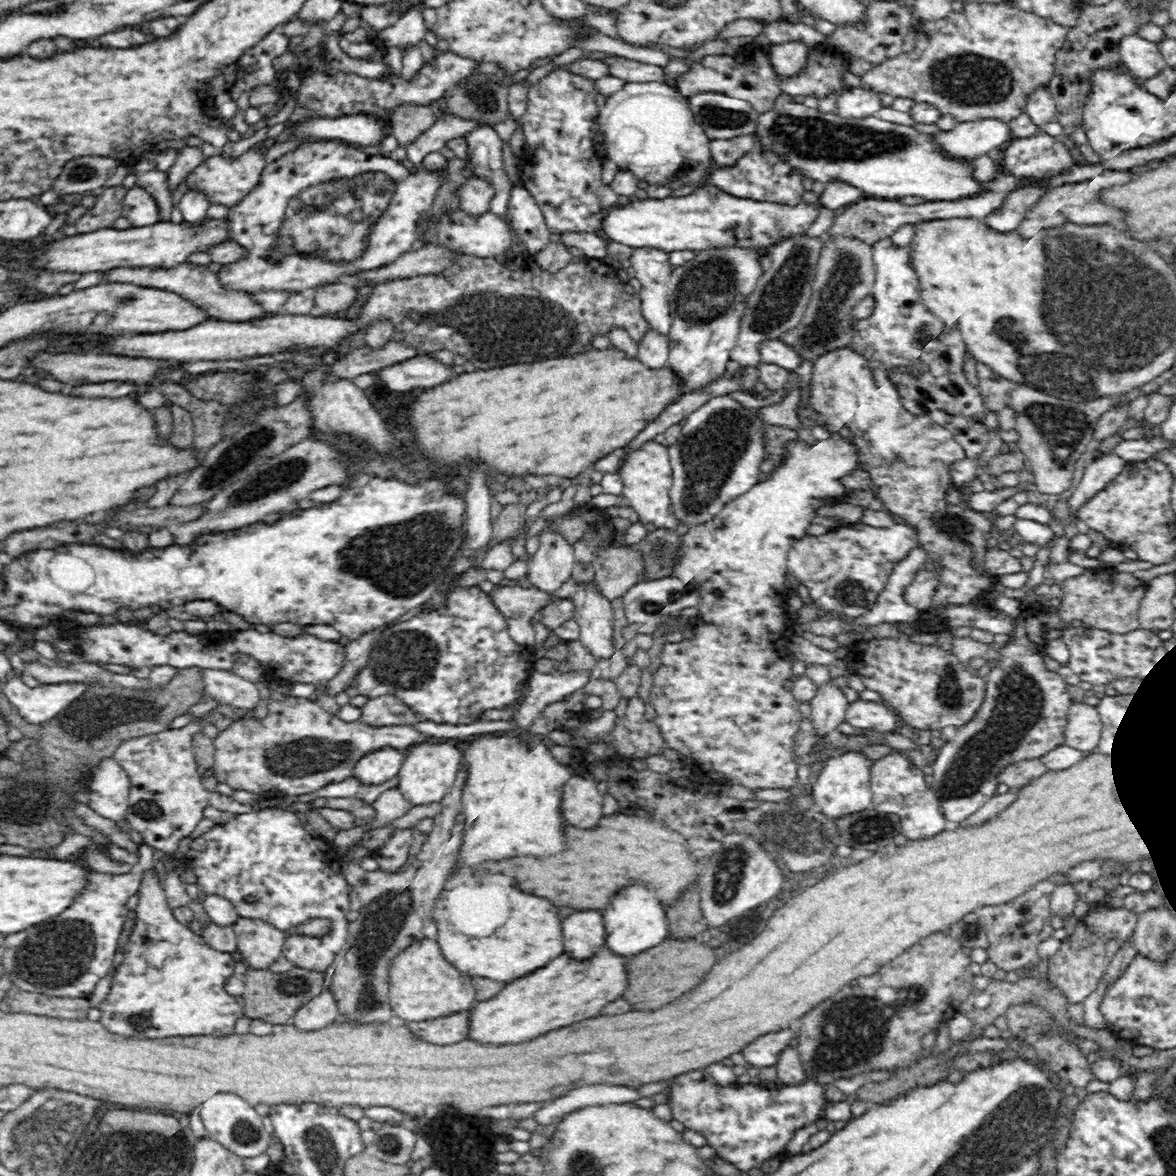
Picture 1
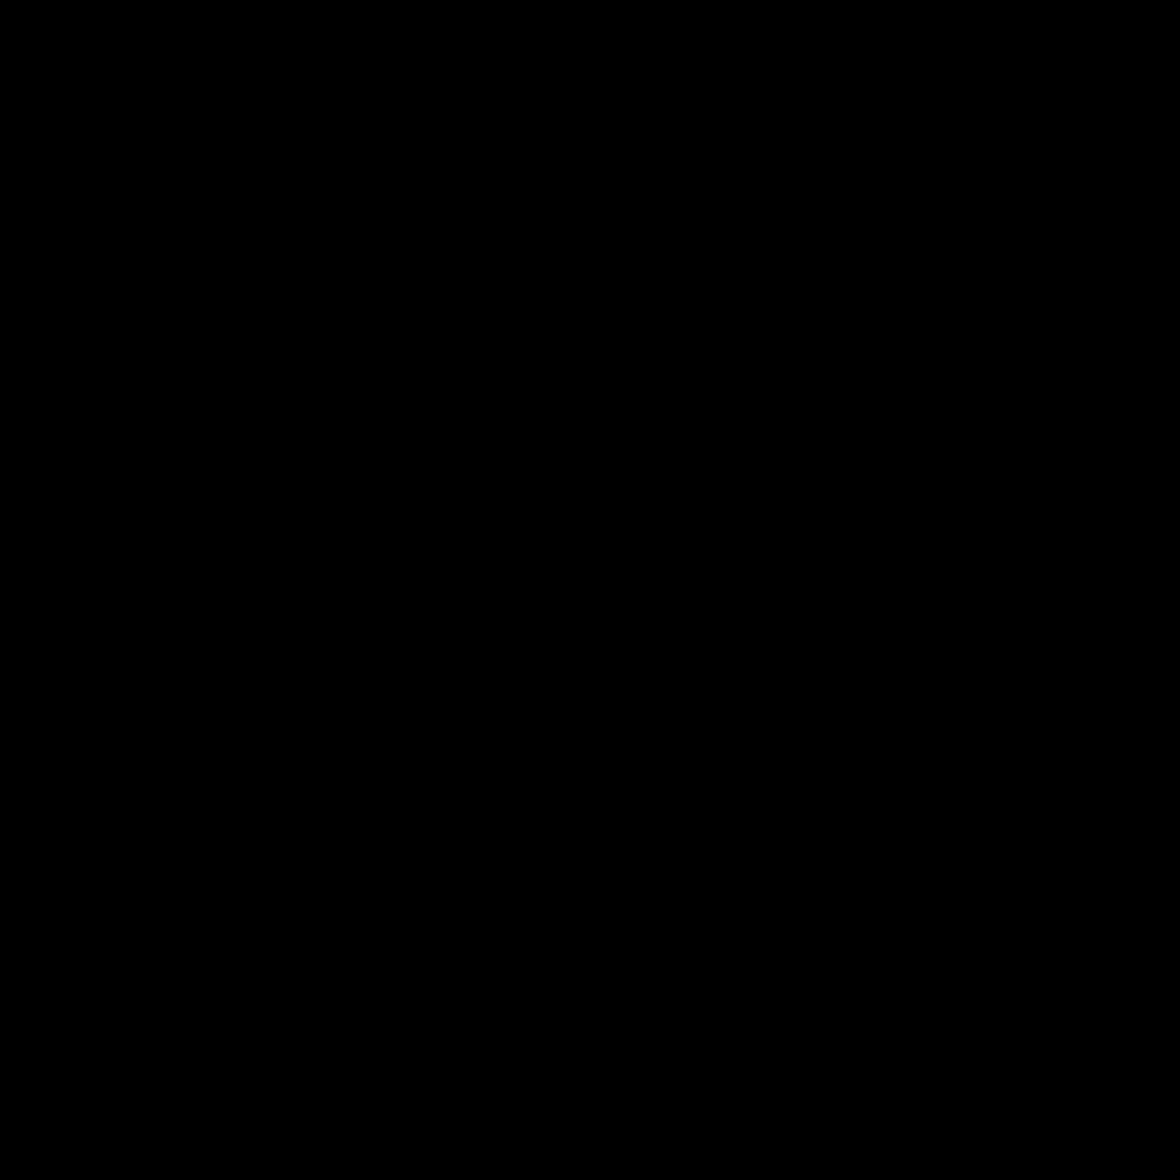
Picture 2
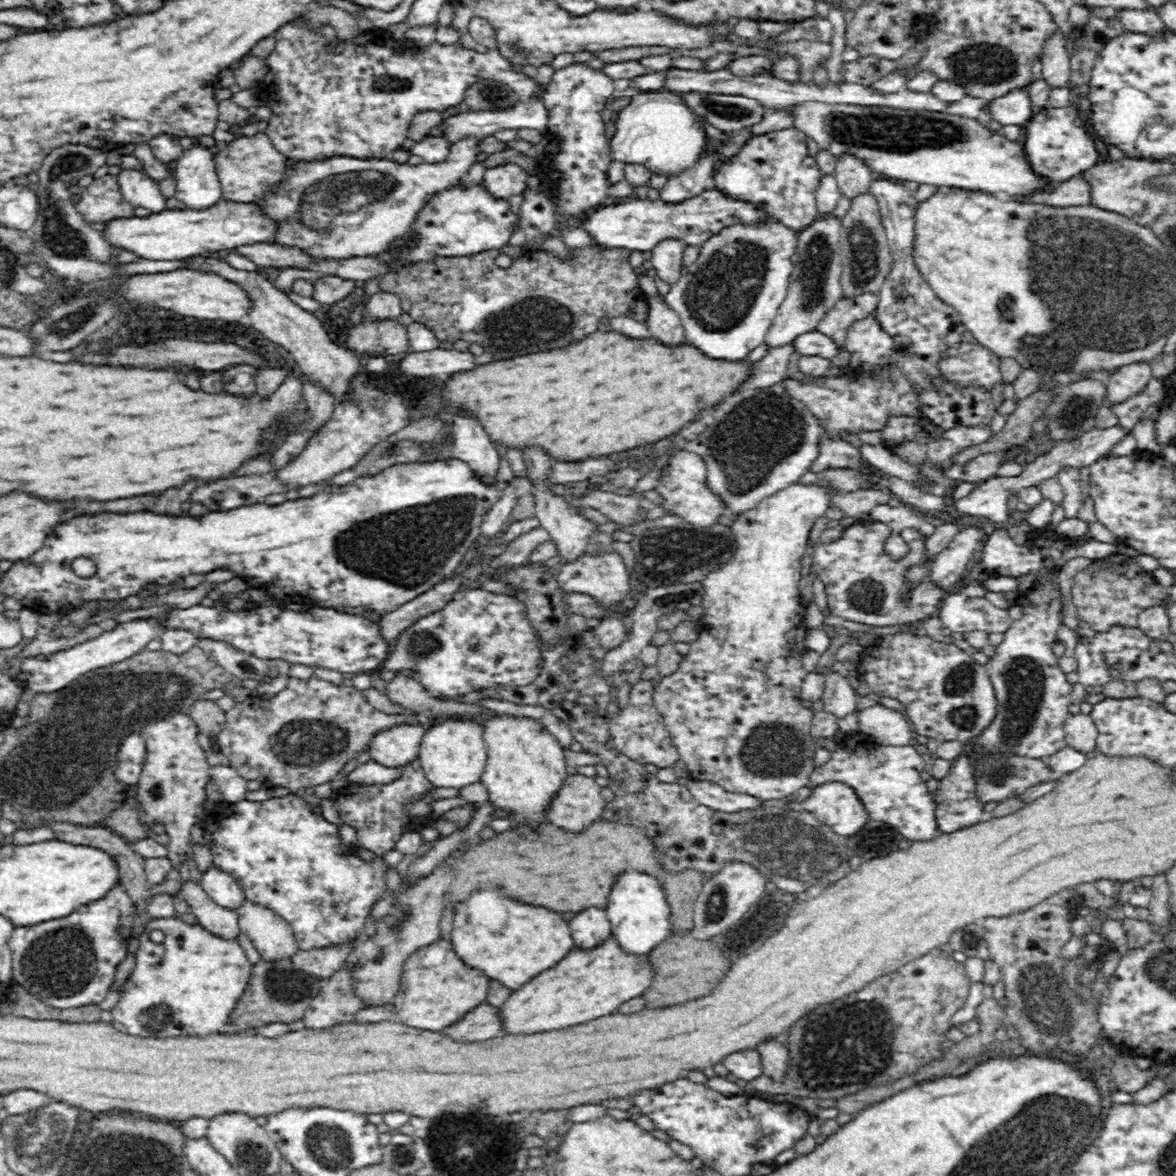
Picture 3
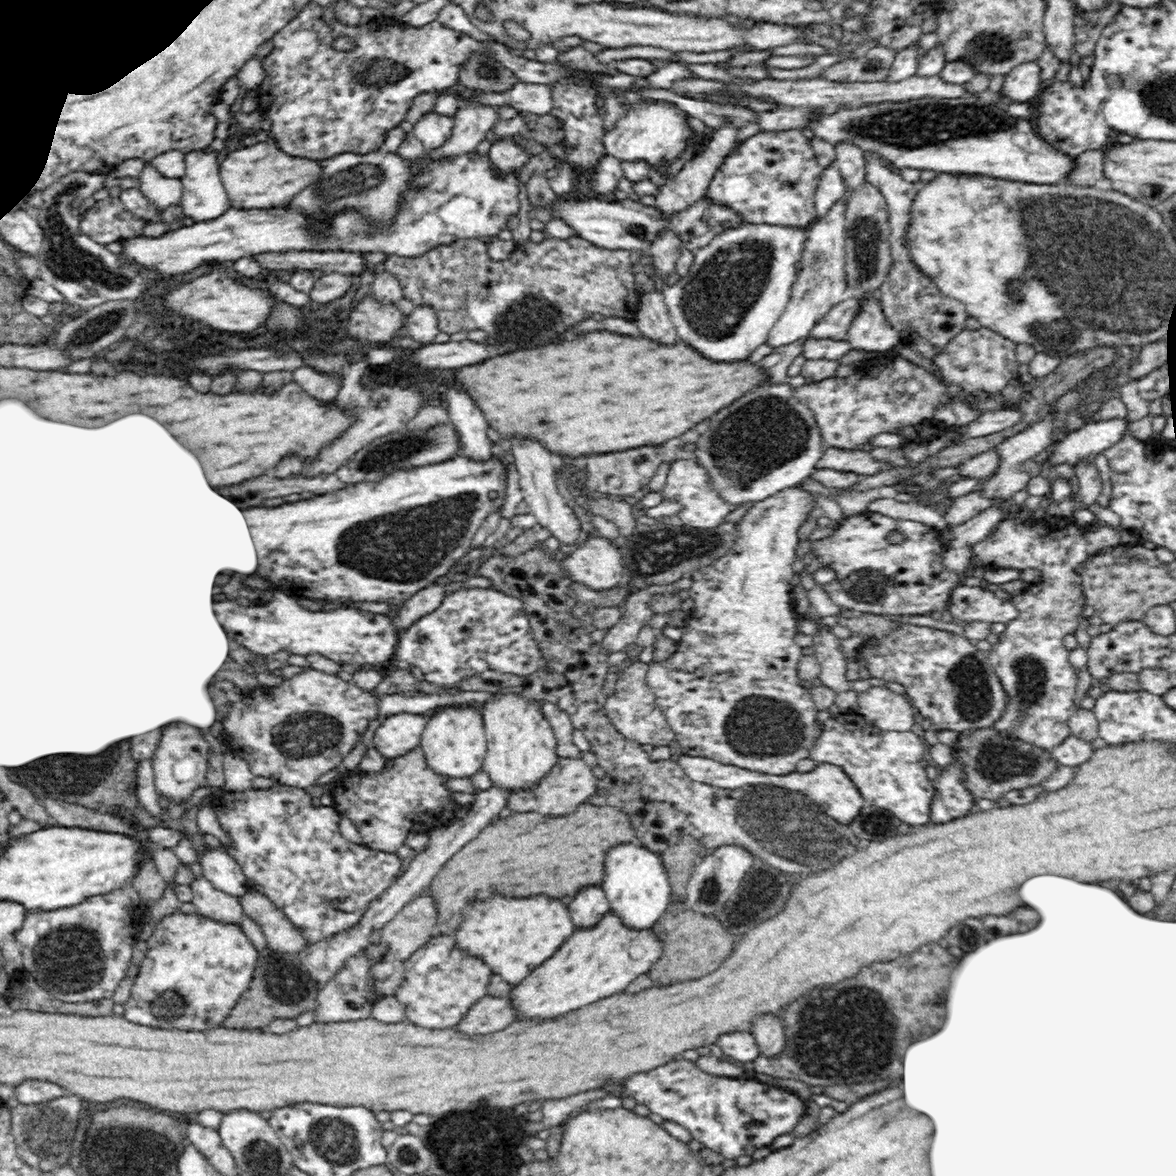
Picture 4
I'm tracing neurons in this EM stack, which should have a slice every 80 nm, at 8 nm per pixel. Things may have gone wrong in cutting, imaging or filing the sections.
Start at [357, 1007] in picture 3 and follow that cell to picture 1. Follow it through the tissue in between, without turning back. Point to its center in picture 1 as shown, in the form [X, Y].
[321, 1010]

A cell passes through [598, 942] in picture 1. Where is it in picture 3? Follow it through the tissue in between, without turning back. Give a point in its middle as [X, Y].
[589, 927]

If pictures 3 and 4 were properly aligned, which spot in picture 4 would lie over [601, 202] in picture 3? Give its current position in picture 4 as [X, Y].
[597, 198]

